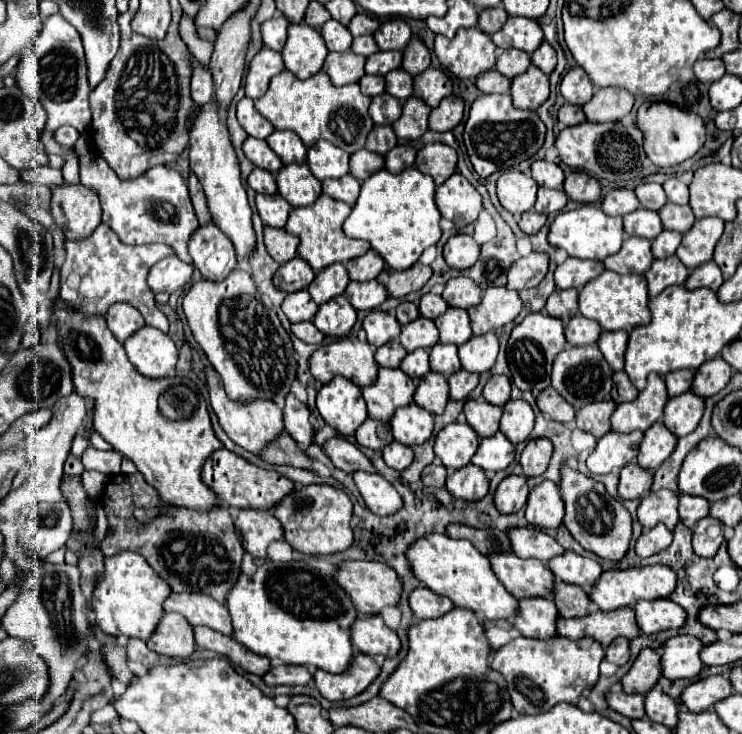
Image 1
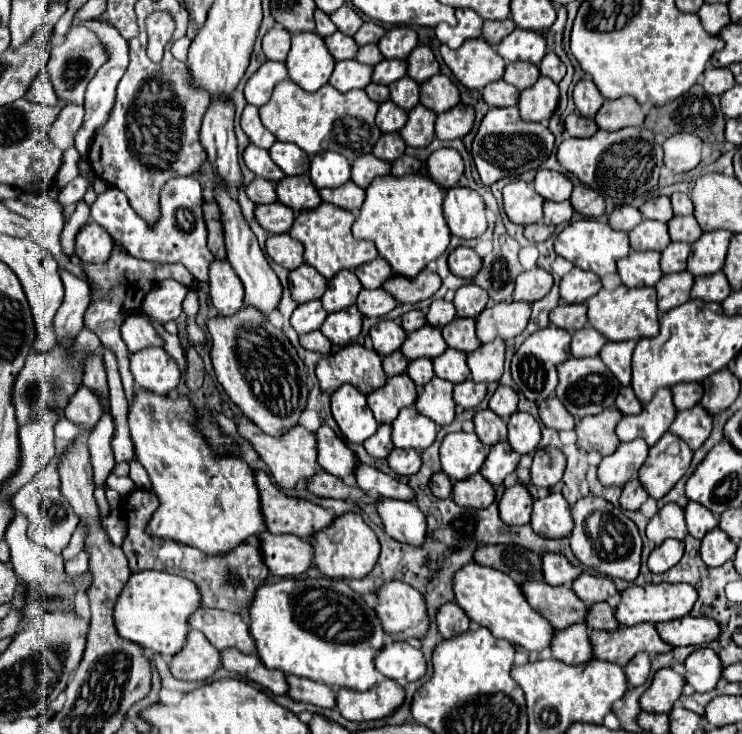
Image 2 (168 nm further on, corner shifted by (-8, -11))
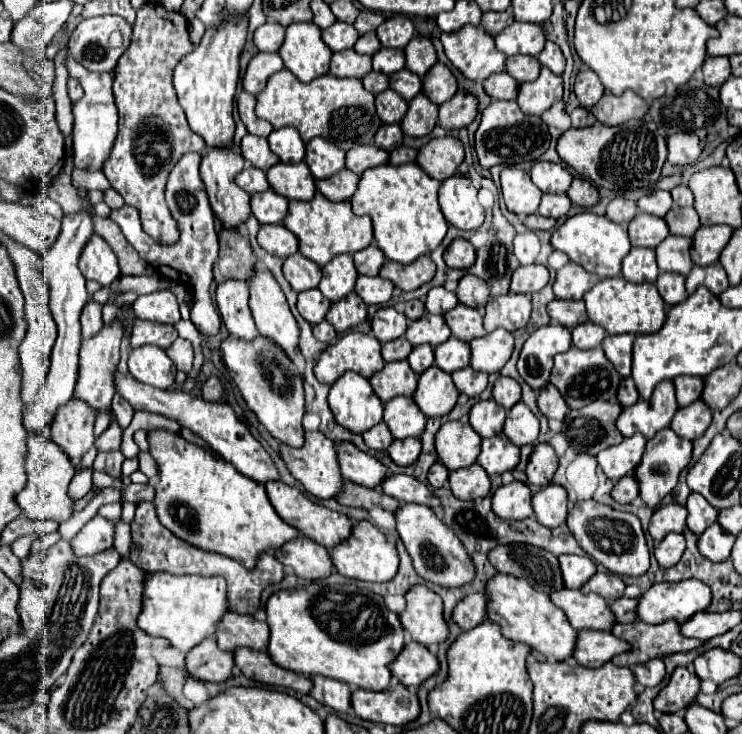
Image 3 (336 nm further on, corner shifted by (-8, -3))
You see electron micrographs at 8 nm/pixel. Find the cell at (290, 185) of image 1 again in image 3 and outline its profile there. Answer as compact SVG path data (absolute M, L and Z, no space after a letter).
M304 162L274 164L266 172L272 190L288 200L310 200L316 192L314 176Z

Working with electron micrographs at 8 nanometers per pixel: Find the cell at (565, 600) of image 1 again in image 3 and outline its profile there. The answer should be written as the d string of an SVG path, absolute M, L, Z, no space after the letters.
M620 598L610 604L612 614L616 616L616 622L634 622L636 620L636 600L630 598Z

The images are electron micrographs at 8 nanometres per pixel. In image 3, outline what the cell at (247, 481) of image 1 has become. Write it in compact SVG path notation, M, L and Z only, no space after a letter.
M270 480L266 484L266 492L268 492L268 498L270 498L274 510L278 512L278 516L286 524L290 524L296 530L300 530L300 534L316 540L318 544L322 544L326 548L332 548L332 546L336 546L340 540L344 540L350 534L352 522L350 522L348 516L344 516L340 512L334 512L334 510L328 510L326 506L320 506L320 504L308 500L298 488L290 488L284 482L280 482L280 480Z

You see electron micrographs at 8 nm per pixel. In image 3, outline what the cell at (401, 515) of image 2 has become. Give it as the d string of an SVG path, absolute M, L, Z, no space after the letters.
M402 504L394 512L394 516L396 516L396 530L398 530L408 554L412 556L416 572L424 580L430 580L430 582L446 586L446 588L454 588L454 586L462 586L474 578L474 566L472 566L472 560L468 558L464 546L460 544L456 534L438 520L438 516L434 514L432 508L424 508L420 504Z

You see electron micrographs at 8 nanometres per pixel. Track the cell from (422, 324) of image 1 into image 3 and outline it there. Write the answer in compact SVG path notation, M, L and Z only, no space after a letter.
M428 312L420 320L410 322L408 330L406 330L406 340L412 346L430 344L432 348L436 348L438 344L446 342L448 338L450 338L450 328L446 326L444 318L428 314Z

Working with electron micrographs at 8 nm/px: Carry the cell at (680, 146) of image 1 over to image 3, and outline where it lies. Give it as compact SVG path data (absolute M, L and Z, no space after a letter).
M678 132L668 138L668 162L674 166L684 166L684 164L694 164L700 156L700 140L696 136Z

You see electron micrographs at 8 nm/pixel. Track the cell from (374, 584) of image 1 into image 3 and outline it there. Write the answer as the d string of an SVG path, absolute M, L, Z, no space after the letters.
M426 584L412 586L406 594L406 610L400 612L402 628L410 640L420 644L440 644L448 636L448 626L442 616L442 600Z

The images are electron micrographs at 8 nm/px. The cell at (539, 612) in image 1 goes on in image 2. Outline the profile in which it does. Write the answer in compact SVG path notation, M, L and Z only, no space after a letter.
M574 624L564 632L556 630L552 640L552 656L564 664L586 664L594 658L586 624Z

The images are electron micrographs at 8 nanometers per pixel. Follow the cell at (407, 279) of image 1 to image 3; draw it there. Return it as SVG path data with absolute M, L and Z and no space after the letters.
M420 256L412 264L404 266L398 262L386 262L380 270L382 278L388 278L400 290L416 290L434 278L436 266L430 256Z

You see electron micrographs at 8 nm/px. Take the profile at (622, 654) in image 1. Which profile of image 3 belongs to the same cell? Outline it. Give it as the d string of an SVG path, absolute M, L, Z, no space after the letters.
M650 660L648 664L636 664L636 668L632 668L632 672L642 686L656 686L664 678L664 662Z

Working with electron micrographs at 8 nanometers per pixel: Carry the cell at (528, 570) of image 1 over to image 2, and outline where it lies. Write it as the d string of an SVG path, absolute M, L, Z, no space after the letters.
M540 582L540 584L524 584L522 590L528 602L534 608L538 608L538 612L544 618L548 618L558 630L584 622L588 616L590 606L582 602L570 586L556 588L546 582Z

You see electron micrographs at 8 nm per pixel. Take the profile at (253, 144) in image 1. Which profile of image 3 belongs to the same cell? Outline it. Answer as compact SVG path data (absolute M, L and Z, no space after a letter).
M246 134L242 138L242 156L260 170L268 170L270 166L280 162L280 158L268 148L266 138L254 134Z

